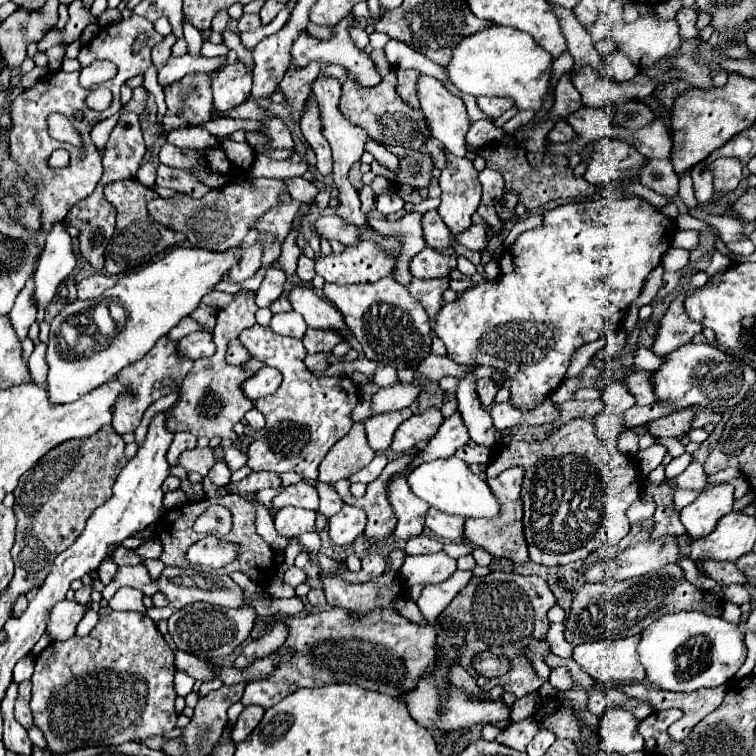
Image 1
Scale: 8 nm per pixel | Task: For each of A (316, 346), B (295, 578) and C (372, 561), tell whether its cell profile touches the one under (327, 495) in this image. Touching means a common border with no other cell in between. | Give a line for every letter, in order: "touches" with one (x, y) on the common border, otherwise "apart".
A: apart
B: apart
C: apart

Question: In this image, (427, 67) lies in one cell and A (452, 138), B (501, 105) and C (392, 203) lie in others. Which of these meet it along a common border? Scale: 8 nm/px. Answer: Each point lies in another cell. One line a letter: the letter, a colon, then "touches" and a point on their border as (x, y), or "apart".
A: touches (435, 78)
B: apart
C: apart

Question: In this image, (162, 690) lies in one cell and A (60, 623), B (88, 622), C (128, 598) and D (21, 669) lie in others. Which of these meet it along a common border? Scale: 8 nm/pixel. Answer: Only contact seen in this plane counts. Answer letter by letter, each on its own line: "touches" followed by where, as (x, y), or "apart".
A: touches (63, 640)
B: touches (91, 629)
C: touches (125, 610)
D: touches (34, 668)

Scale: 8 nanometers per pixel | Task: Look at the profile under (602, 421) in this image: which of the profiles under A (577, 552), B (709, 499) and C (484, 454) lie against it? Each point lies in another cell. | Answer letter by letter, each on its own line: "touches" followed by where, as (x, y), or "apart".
A: touches (597, 435)
B: apart
C: apart

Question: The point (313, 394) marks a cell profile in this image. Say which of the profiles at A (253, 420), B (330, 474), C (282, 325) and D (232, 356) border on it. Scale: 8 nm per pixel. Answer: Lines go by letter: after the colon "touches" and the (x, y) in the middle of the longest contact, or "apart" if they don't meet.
A: touches (264, 421)
B: touches (329, 450)
C: touches (283, 334)
D: touches (245, 347)

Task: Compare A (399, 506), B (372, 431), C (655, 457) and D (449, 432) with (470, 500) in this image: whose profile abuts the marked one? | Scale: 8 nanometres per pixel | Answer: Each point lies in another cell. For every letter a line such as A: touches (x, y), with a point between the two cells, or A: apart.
A: touches (411, 489)
B: apart
C: apart
D: touches (432, 459)

